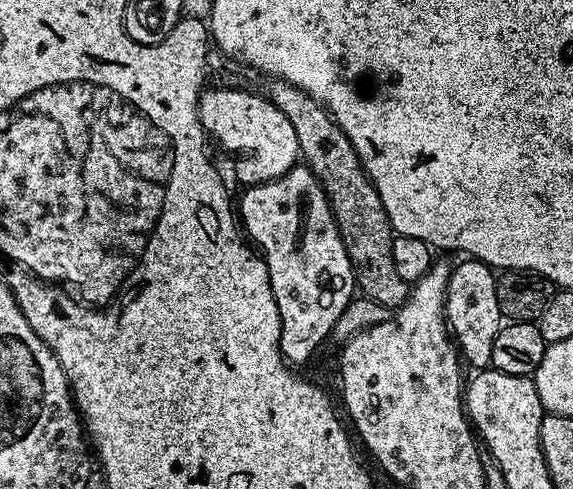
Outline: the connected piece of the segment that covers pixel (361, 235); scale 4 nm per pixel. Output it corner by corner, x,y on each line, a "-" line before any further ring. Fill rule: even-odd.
269,79
267,84
267,88
264,88
266,97
293,125
301,159
319,179
332,206
335,224
350,256
359,293
386,308
399,309
409,296
410,283
398,276
398,268
394,264
393,240
396,233
386,215
385,205
365,173
349,137
342,132
328,110
304,90
284,79

